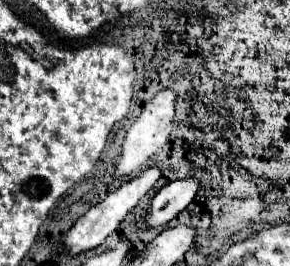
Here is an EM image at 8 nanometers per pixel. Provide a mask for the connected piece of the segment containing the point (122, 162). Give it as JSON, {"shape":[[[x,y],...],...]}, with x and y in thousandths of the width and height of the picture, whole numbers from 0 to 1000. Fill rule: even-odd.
{"shape":[[[552,342],[517,387],[503,387],[490,402],[490,432],[462,455],[462,470],[434,500],[434,523],[421,545],[421,583],[393,635],[393,680],[469,665],[469,643],[483,650],[510,620],[510,613],[497,613],[497,598],[510,605],[517,590],[538,583],[538,568],[552,553],[566,553],[579,538],[579,515],[593,492],[593,447],[600,447],[600,380],[607,380],[600,342]]]}

